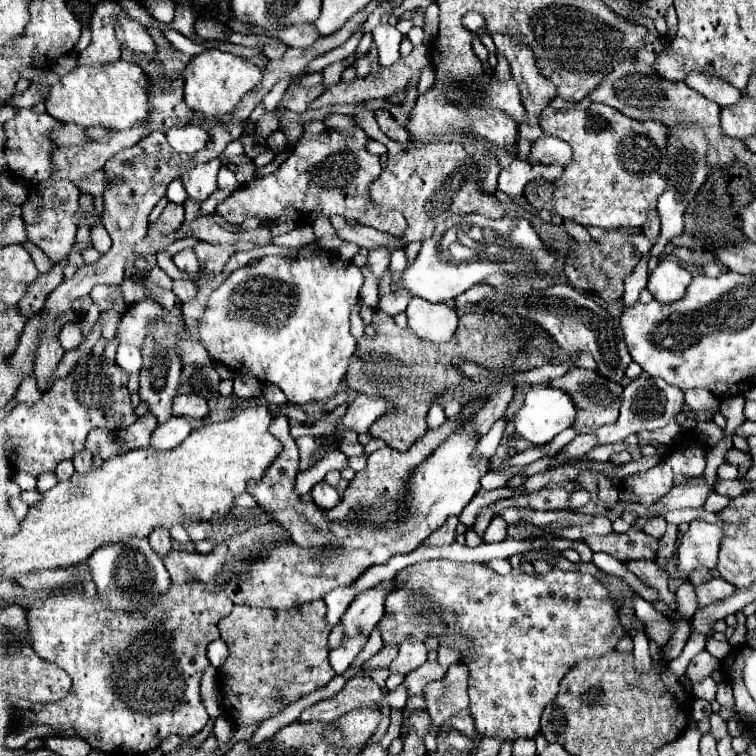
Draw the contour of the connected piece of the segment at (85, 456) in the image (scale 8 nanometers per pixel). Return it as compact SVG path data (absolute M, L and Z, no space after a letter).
M87 450L79 452L75 458L73 458L73 464L75 464L75 470L77 472L87 472L93 468L93 462L91 462L91 454Z

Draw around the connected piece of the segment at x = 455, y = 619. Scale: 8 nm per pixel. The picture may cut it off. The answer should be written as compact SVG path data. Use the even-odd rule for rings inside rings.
M429 560L403 568L393 582L399 582L399 590L387 594L385 614L379 622L383 644L399 646L409 636L421 642L433 636L441 646L455 650L469 668L469 710L475 720L475 730L491 738L535 738L541 712L557 696L563 676L583 658L609 654L615 650L619 638L629 634L619 622L619 608L609 588L591 574L577 570L551 570L545 576L525 572L501 576L485 564Z

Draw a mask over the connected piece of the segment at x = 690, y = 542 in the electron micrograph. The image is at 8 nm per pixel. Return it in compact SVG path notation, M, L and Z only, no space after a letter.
M691 522L689 530L683 534L677 550L677 566L685 580L691 578L693 570L717 568L717 552L723 532L721 526L709 522Z

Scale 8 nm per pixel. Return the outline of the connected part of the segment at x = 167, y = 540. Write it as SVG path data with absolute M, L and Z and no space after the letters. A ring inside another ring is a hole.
M155 528L151 534L149 534L149 544L151 548L157 552L159 558L165 558L169 552L171 552L171 536L167 530L163 528Z

